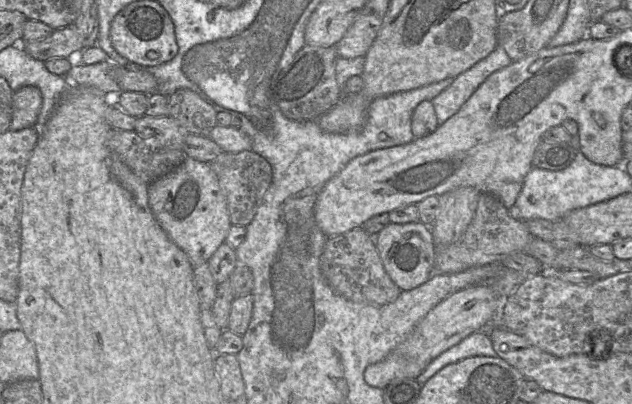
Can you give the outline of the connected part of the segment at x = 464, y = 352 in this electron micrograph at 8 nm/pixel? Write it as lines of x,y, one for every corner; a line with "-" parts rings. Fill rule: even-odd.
486,331
473,333
458,344
444,351
430,362
416,380
423,387
442,368
473,356
497,356
489,334

